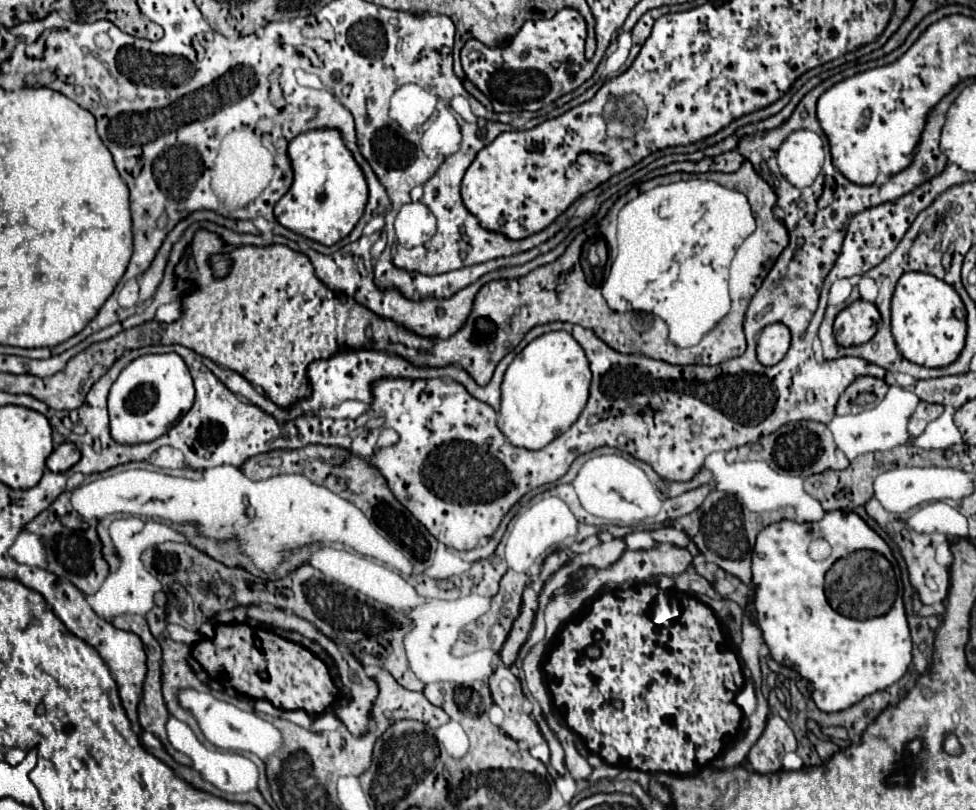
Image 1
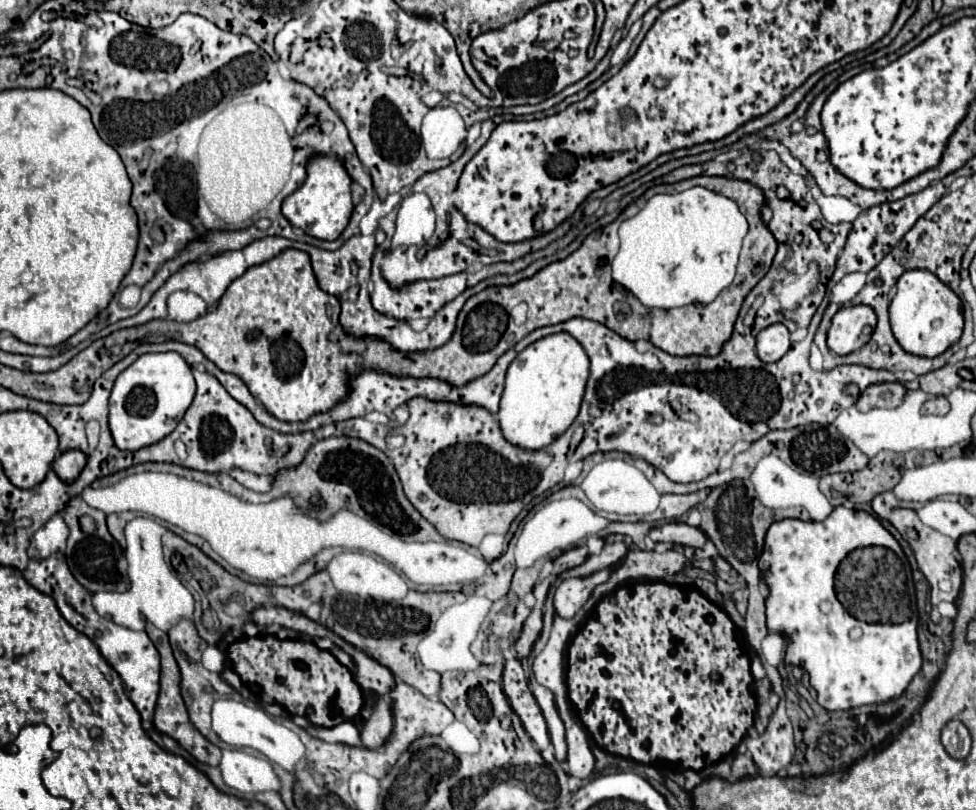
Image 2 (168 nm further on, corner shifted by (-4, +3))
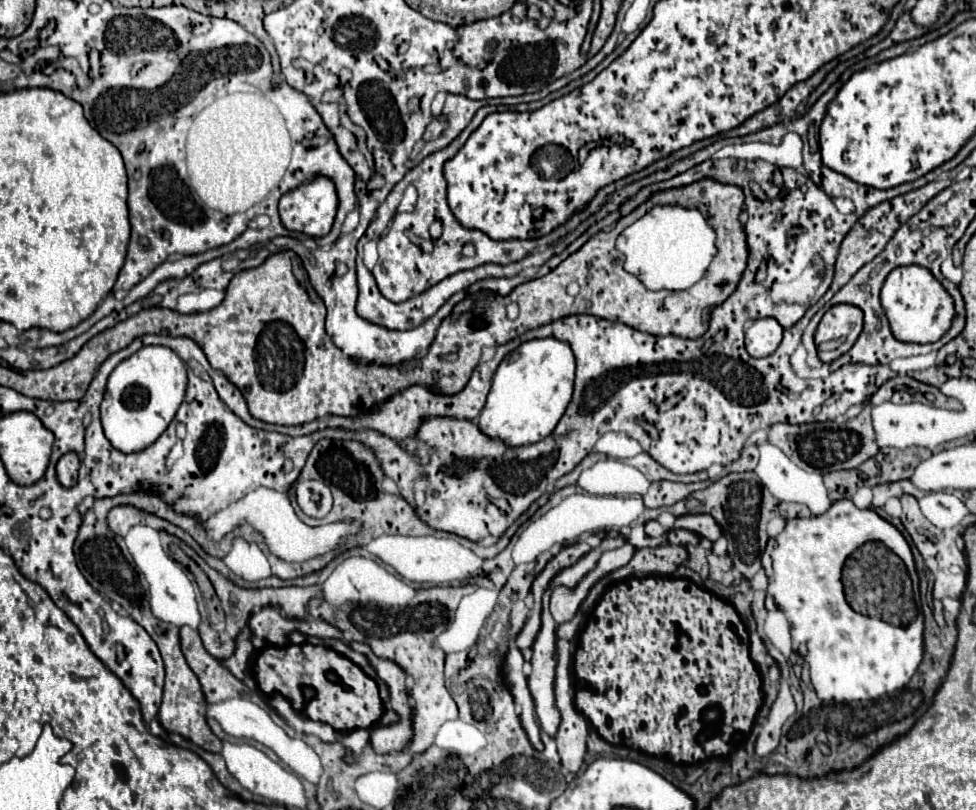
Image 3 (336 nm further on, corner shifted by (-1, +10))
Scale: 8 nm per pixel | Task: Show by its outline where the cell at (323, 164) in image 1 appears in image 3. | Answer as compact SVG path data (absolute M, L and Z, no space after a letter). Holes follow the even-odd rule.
M318 176L310 182L304 182L302 186L290 190L288 194L284 194L280 198L280 220L288 230L302 232L306 236L326 236L332 228L336 208L338 208L338 196L336 196L334 184L328 178Z

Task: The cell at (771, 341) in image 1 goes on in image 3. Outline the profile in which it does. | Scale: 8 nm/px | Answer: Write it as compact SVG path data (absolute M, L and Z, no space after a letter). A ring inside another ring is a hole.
M760 318L754 320L752 326L746 330L744 346L750 356L764 358L770 356L782 340L782 326L774 318Z

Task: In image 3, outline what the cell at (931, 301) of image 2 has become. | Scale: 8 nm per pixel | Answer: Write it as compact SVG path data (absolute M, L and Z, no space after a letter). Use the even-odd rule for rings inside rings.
M898 266L894 268L880 290L880 302L888 316L892 334L900 342L928 344L936 342L950 330L954 320L952 296L942 288L942 284L932 276L930 270L922 266Z

